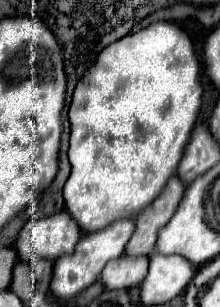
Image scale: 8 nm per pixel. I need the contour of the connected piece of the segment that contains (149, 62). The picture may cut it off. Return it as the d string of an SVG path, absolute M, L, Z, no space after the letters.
M153 22L145 30L125 36L97 54L93 68L77 82L69 108L71 176L65 182L63 196L67 212L83 232L97 232L117 218L137 216L161 194L161 188L165 188L177 170L185 144L189 144L201 110L201 94L201 64L187 32L175 22Z

